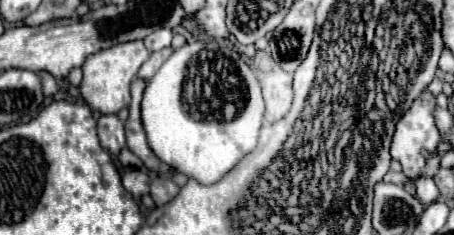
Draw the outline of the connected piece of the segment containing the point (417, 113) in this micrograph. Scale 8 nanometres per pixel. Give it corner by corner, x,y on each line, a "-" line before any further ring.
424,91
396,123
390,155
400,161
402,171
408,177
418,177
424,163
422,149
434,149
438,145
438,129
430,115
434,105
436,99

